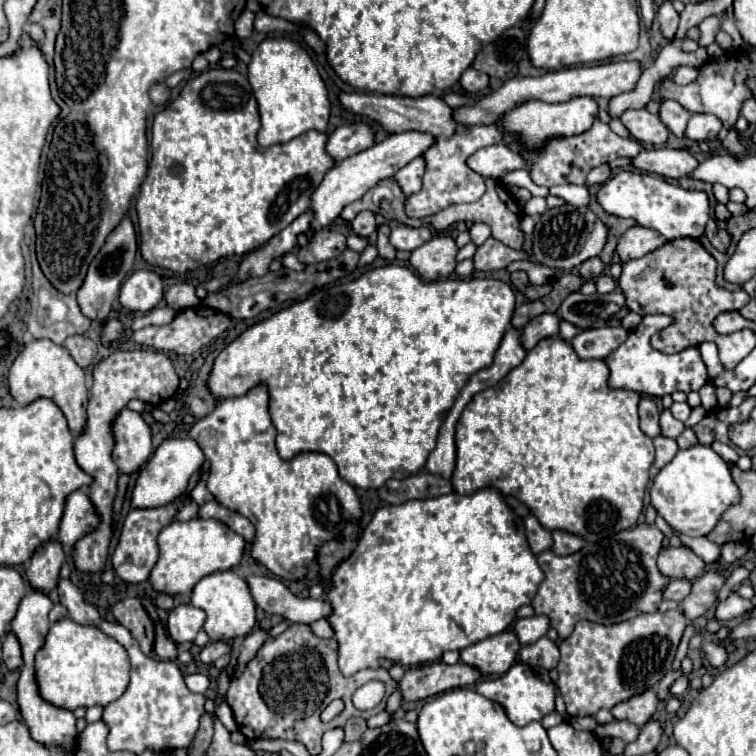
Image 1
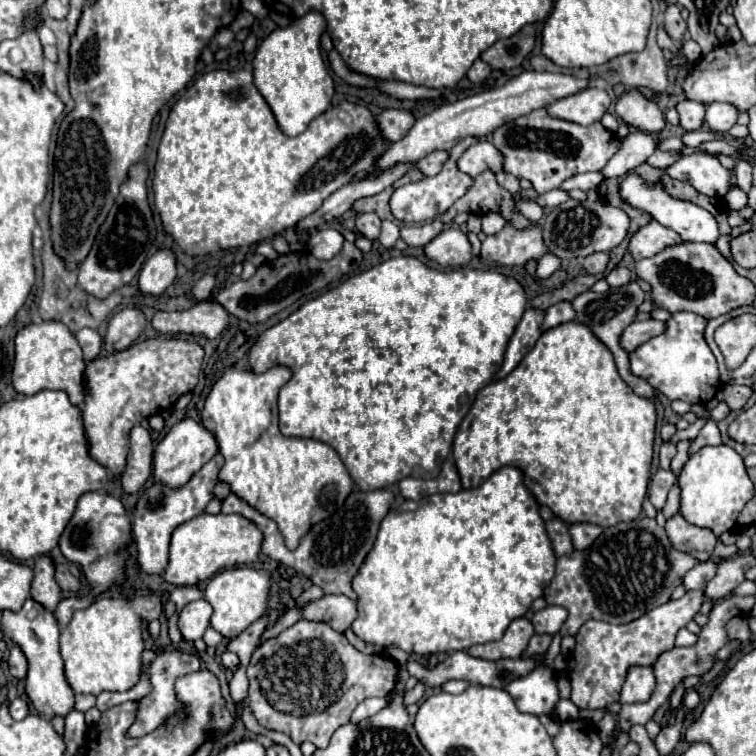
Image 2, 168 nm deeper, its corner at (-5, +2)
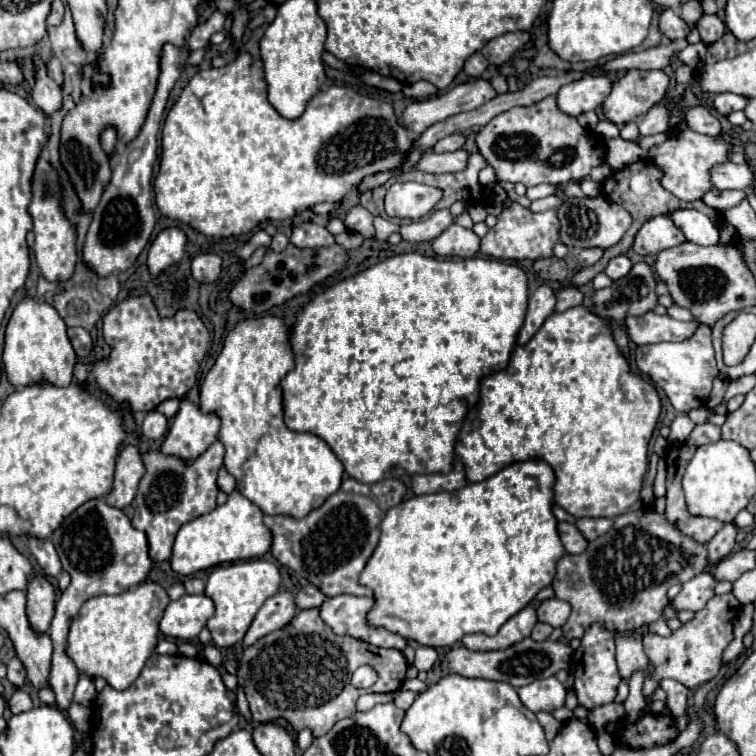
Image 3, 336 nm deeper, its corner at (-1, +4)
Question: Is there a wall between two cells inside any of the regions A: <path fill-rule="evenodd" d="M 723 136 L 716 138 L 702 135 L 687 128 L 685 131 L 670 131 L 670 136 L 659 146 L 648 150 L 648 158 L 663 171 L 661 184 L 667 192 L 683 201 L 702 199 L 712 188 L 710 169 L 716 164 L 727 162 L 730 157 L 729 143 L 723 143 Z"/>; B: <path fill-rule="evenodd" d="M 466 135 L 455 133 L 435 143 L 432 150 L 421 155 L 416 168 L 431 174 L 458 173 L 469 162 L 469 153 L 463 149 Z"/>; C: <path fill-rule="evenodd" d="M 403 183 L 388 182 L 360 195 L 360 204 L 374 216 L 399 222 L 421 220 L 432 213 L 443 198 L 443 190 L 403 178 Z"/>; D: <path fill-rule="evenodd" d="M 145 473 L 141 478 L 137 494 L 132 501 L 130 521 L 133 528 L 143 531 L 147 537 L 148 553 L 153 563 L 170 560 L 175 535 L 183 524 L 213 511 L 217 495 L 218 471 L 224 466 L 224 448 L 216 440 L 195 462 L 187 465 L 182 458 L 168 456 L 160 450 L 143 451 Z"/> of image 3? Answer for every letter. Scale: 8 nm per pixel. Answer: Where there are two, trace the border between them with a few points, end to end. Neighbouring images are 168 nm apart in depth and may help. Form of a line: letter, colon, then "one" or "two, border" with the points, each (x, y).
A: one
B: two, border (462, 148), (441, 153), (431, 151)
C: two, border (391, 182), (383, 198), (383, 208), (388, 217)
D: one

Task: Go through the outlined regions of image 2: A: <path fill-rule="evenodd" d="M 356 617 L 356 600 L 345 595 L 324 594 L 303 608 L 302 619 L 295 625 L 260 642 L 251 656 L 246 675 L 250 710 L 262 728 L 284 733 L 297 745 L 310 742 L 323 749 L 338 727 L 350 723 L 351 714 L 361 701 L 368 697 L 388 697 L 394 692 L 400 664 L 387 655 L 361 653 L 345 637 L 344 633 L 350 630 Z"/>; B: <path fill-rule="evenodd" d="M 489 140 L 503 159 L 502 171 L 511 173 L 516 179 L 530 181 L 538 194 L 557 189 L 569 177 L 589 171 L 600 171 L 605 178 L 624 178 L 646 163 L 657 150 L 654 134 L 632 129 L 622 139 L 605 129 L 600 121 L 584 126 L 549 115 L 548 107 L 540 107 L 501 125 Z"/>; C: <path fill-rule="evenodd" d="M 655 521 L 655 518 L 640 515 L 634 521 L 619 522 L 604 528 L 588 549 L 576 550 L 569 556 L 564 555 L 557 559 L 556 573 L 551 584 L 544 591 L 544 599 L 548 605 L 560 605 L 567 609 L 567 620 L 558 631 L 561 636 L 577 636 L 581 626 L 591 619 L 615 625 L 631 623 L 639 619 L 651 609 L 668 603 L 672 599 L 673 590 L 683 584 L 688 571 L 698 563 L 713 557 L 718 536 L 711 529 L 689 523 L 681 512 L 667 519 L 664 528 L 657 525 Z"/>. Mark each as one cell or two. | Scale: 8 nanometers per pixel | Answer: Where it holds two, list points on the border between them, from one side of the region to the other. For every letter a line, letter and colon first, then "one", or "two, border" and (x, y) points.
A: two, border (302, 618), (326, 622), (333, 629), (343, 633)
B: two, border (621, 138), (618, 148), (608, 159), (601, 171)
C: two, border (664, 528), (670, 542), (675, 547), (693, 555), (700, 561)

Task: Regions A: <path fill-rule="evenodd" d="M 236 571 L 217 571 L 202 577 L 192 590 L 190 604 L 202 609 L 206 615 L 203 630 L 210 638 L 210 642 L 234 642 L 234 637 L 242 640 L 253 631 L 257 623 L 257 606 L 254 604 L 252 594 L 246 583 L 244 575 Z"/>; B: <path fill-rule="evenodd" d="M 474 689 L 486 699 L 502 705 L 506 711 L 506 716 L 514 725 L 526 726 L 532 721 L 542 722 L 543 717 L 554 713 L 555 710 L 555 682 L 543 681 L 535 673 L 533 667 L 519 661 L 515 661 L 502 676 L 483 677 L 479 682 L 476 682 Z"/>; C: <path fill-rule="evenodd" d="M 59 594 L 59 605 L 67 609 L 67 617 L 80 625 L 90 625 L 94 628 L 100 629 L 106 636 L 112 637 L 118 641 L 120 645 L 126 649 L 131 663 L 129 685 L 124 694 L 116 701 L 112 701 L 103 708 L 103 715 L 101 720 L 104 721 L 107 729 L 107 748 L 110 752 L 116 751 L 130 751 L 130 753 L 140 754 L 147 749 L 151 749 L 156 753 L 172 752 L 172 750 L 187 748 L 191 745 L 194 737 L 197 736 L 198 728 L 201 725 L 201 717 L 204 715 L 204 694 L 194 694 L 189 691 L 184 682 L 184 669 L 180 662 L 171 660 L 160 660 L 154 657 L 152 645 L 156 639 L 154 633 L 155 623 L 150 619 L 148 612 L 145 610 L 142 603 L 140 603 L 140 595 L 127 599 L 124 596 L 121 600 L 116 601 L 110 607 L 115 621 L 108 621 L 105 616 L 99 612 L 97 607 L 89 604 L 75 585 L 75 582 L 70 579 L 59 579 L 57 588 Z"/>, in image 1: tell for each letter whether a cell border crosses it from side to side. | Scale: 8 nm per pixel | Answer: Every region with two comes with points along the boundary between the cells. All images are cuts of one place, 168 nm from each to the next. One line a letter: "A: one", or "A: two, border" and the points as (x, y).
A: one
B: one
C: two, border (115, 621), (121, 622), (129, 630), (139, 648), (146, 655), (153, 657)

